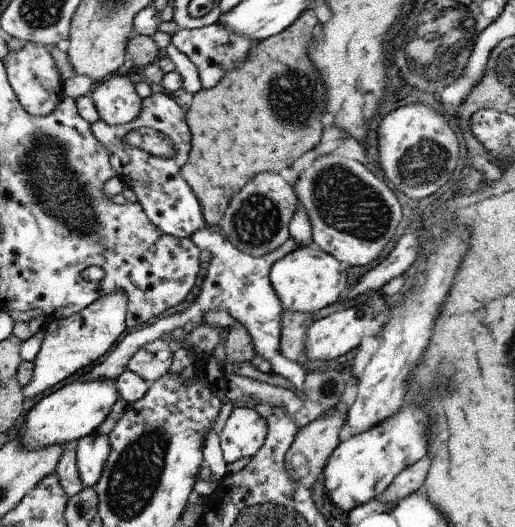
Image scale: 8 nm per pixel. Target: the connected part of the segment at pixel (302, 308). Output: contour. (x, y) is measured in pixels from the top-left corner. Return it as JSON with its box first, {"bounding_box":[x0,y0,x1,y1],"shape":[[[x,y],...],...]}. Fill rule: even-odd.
{"bounding_box":[270,244,347,314],"shape":[[[316,244],[298,247],[289,252],[280,258],[270,271],[272,288],[282,302],[283,310],[300,313],[310,312],[313,314],[316,310],[321,310],[337,302],[346,291],[347,279],[346,268],[342,267],[340,261],[324,252]]]}

